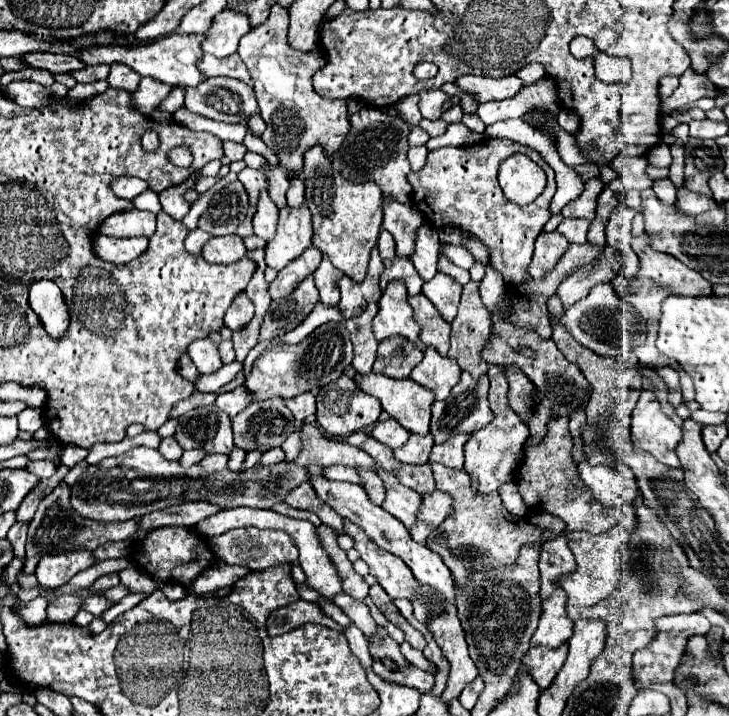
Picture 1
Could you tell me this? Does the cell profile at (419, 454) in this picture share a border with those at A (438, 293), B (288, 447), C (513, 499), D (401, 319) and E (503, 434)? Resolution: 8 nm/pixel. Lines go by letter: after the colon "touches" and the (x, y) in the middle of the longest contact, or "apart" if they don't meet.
A: apart
B: apart
C: apart
D: apart
E: apart

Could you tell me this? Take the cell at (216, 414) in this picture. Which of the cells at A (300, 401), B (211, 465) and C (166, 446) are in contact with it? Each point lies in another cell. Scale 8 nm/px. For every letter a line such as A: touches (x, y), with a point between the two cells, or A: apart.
A: apart
B: touches (218, 453)
C: touches (178, 443)

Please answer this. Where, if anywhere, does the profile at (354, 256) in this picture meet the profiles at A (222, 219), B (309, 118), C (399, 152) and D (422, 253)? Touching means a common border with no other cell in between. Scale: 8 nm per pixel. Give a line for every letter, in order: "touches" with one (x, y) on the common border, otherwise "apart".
A: apart
B: touches (308, 150)
C: touches (356, 182)
D: apart

